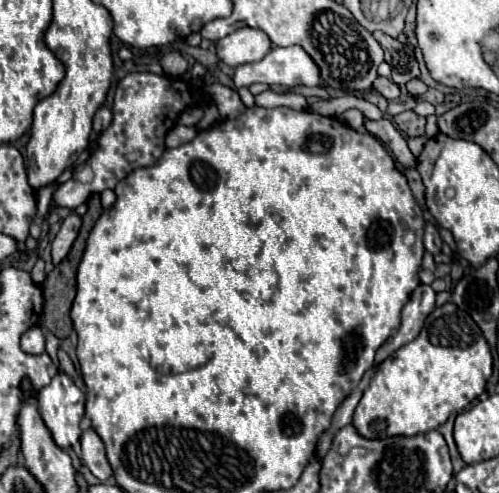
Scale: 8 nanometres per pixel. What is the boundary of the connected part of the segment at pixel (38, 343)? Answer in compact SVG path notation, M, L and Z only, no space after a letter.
M36 325L36 327L30 327L24 335L22 335L22 341L20 341L22 349L30 355L40 355L46 351L46 337L42 333L42 329Z

